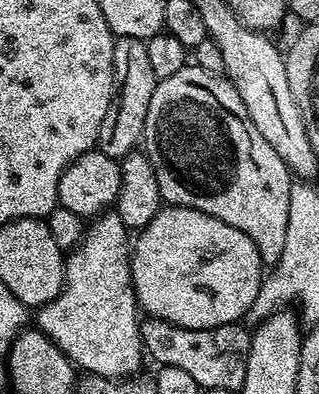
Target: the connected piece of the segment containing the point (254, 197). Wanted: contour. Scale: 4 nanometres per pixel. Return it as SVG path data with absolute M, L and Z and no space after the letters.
M190 62L186 67L176 70L176 74L168 74L168 78L159 80L156 90L152 90L152 102L148 102L148 118L144 122L142 139L146 157L152 162L152 170L156 170L156 186L160 186L160 194L167 205L195 208L212 218L220 218L220 222L228 222L228 226L236 226L236 230L240 230L244 234L248 234L248 238L252 238L263 265L278 265L280 256L284 254L284 234L288 234L288 202L292 187L292 173L289 166L280 158L280 154L276 154L276 150L272 150L272 146L268 146L264 134L260 134L260 130L256 130L256 122L252 122L252 118L248 118L248 110L244 110L244 102L240 102L240 94L236 94L236 90L225 76L213 76L208 74L208 70Z

